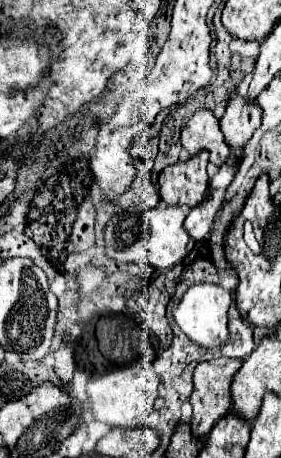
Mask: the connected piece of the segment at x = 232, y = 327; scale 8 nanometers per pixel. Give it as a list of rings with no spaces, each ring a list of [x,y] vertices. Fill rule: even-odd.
[[[239,316],[229,320],[229,340],[221,348],[221,356],[227,358],[247,358],[255,348],[253,342],[253,330],[249,324],[245,324]]]

